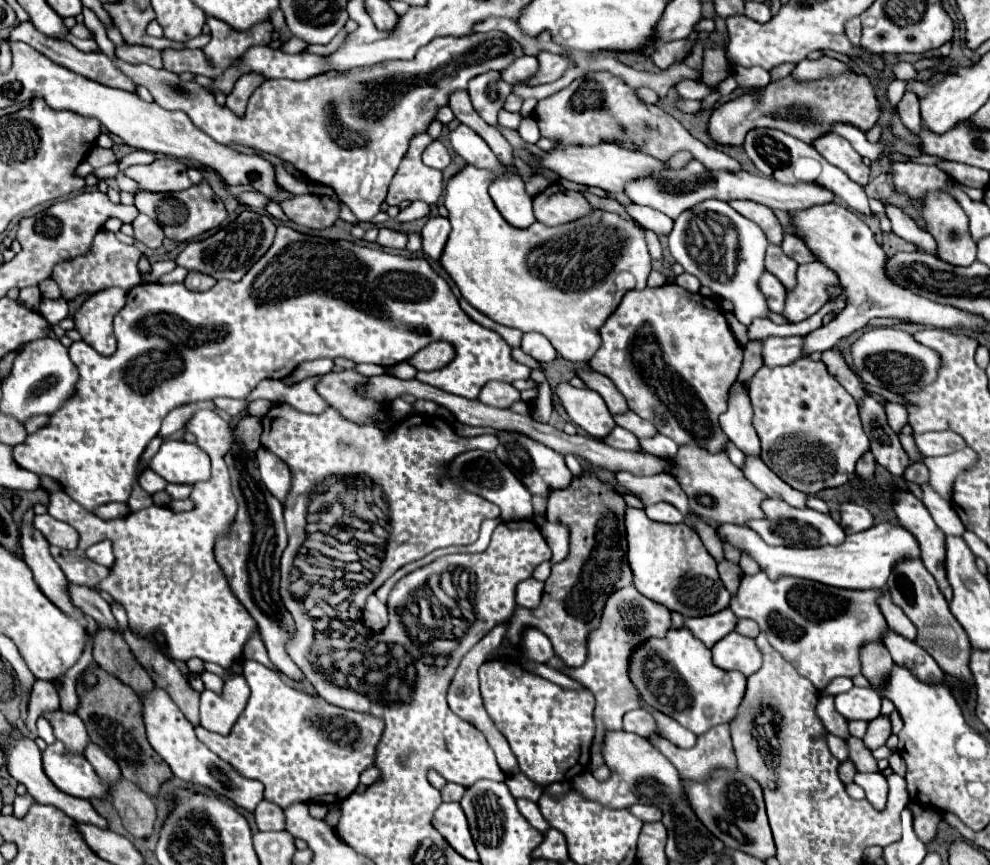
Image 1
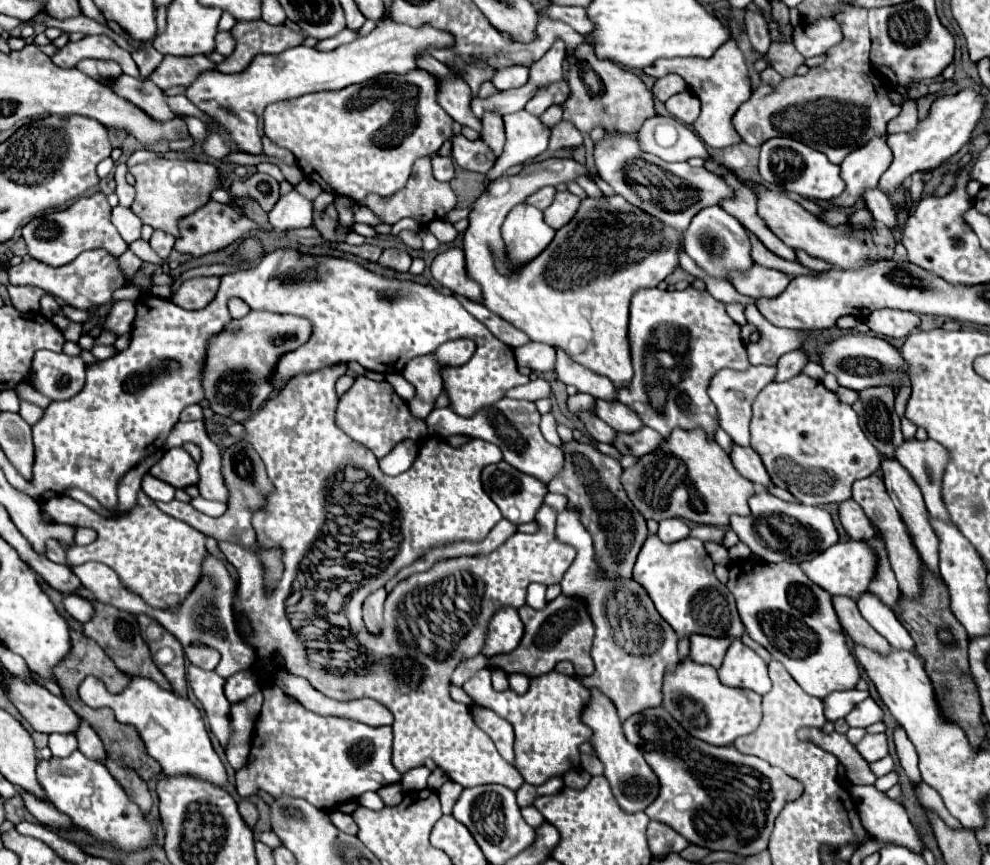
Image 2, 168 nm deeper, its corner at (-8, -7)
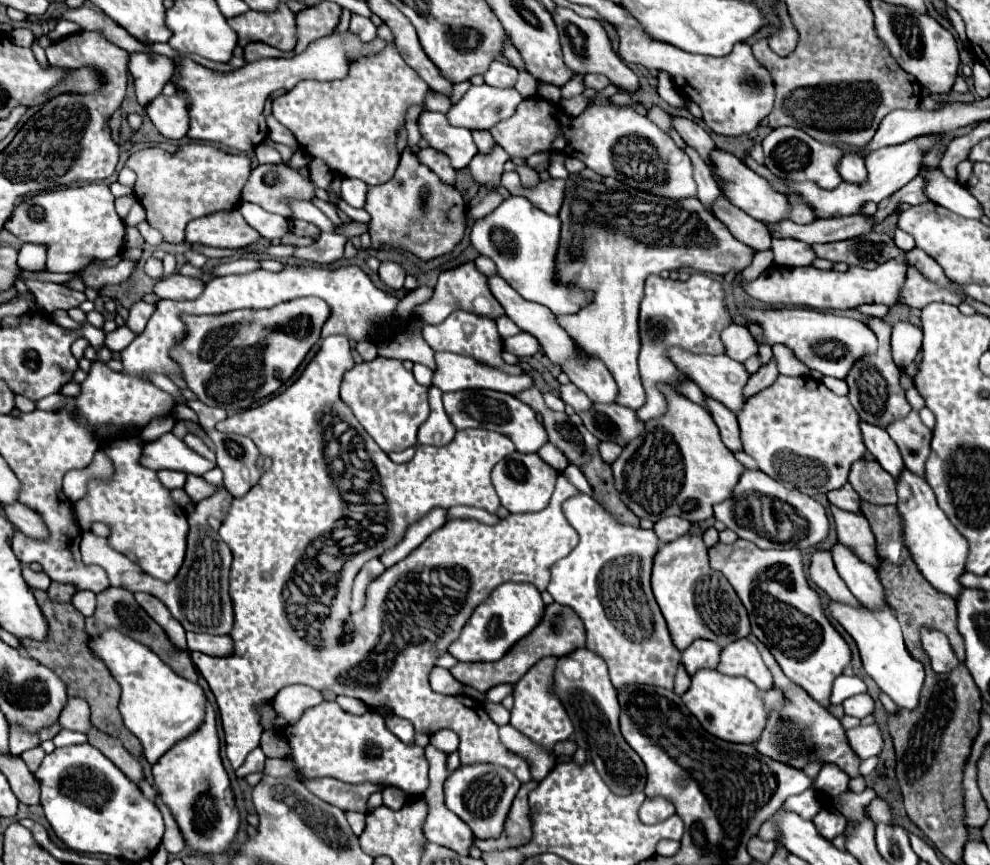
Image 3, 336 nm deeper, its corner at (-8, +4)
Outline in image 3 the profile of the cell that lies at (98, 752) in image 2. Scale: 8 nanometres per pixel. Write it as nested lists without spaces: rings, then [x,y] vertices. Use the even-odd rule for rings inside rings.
[[[69,698],[67,706],[63,708],[59,716],[59,724],[67,730],[83,732],[87,734],[91,730],[91,714],[89,714],[89,704],[81,698]]]

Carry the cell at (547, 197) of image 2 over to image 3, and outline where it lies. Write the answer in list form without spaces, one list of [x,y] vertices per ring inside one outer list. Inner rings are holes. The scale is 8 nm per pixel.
[[[517,166],[515,170],[519,172],[519,176],[521,176],[521,184],[523,184],[525,188],[535,188],[535,186],[541,182],[539,172],[533,170],[533,168],[529,168],[529,166]]]

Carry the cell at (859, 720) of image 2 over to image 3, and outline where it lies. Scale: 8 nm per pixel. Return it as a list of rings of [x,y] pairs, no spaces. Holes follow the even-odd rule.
[[[865,692],[865,694],[857,694],[851,696],[843,702],[845,714],[847,716],[855,716],[855,718],[865,718],[867,714],[871,714],[875,710],[875,700]]]

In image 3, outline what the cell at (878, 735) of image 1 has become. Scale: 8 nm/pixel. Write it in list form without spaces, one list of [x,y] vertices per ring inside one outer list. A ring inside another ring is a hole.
[[[877,724],[851,728],[851,730],[847,730],[847,738],[849,738],[853,752],[857,752],[857,756],[863,760],[877,756],[883,750],[883,738],[881,738]]]

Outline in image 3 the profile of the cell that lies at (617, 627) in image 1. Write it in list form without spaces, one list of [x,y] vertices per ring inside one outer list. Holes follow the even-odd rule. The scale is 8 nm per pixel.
[[[585,492],[571,496],[561,508],[567,522],[577,530],[579,544],[551,568],[547,590],[553,600],[569,604],[581,616],[587,628],[587,648],[607,662],[615,688],[651,684],[673,690],[681,650],[675,648],[649,586],[659,538],[653,530],[617,524]]]

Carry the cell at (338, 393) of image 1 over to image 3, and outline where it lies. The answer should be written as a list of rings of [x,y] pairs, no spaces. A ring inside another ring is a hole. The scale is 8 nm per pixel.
[[[377,356],[371,362],[355,364],[341,382],[341,400],[351,408],[365,432],[383,452],[401,452],[417,444],[417,430],[429,416],[427,386],[415,382],[401,360]]]

